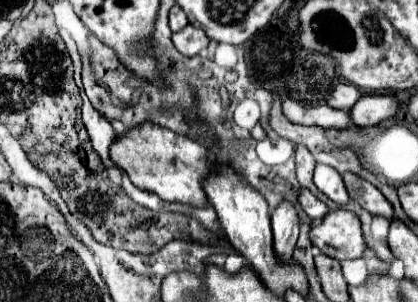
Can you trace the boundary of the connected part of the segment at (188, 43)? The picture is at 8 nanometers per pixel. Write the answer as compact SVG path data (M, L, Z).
M188 24L184 30L172 34L172 42L176 46L176 50L184 56L196 56L200 54L202 48L208 46L208 36L202 28L196 28L192 24Z

